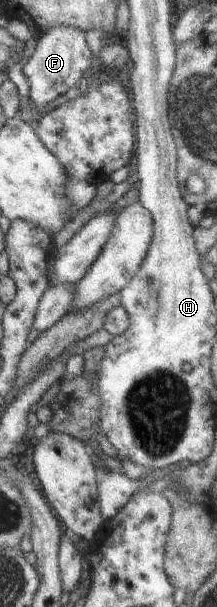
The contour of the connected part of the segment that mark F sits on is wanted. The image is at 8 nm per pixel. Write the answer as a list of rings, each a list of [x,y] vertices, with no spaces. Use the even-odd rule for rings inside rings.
[[[58,26],[49,29],[37,38],[34,55],[22,67],[30,90],[29,102],[36,108],[43,108],[56,97],[64,95],[70,88],[78,85],[92,65],[93,56],[84,38],[85,32],[76,28]]]

